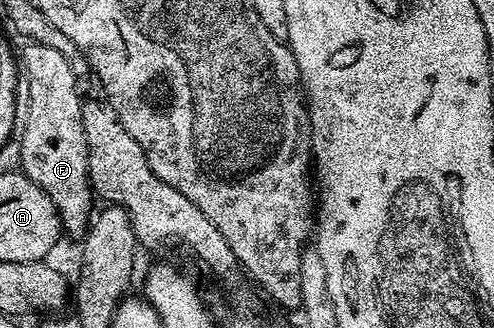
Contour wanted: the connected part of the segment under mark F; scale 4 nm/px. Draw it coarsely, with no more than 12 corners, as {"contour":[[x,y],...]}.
{"contour":[[24,44],[21,172],[82,238],[93,190],[73,67]]}

